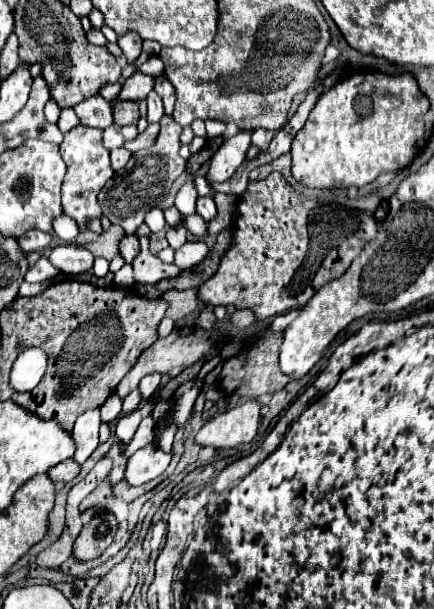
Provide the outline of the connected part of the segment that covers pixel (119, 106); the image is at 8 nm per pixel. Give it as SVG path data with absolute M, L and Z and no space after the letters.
M117 101L113 107L113 121L117 125L137 125L139 105L135 101Z

